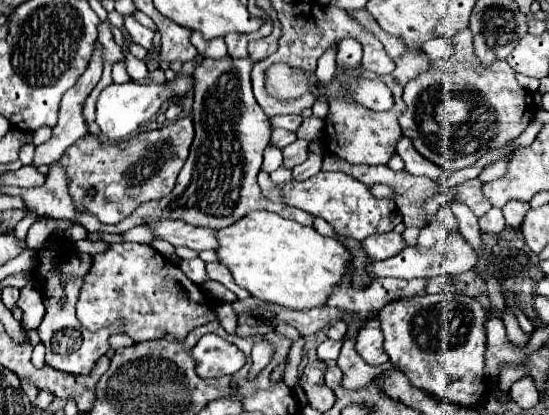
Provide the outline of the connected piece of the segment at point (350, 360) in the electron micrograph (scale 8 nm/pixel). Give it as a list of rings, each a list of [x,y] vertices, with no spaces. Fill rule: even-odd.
[[[371,316],[363,318],[363,320],[351,320],[349,324],[357,324],[357,330],[351,332],[351,334],[345,334],[345,344],[343,344],[343,360],[337,360],[339,368],[343,370],[343,380],[341,380],[341,386],[347,388],[347,390],[361,390],[361,388],[367,388],[373,378],[391,368],[399,370],[391,361],[386,362],[381,366],[371,366],[367,364],[361,354],[357,352],[355,348],[355,338],[359,334],[359,330],[365,326],[365,322],[371,320]]]

